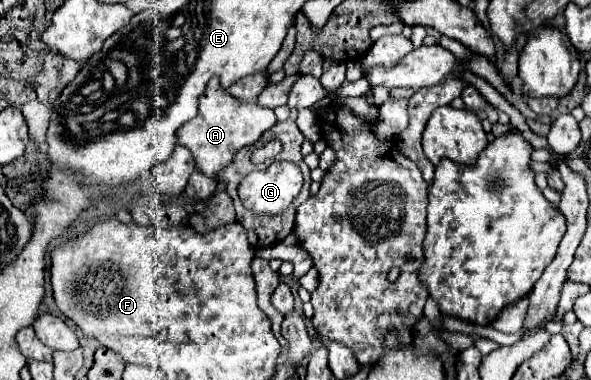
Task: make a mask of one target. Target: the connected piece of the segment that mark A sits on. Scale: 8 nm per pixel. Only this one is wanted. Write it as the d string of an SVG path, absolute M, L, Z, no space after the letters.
M212 77L200 97L198 115L178 129L178 143L192 151L198 171L208 177L216 177L218 171L232 163L236 151L254 145L272 125L276 125L276 115L272 109L258 105L258 101L234 101L234 97L220 85L220 81Z

